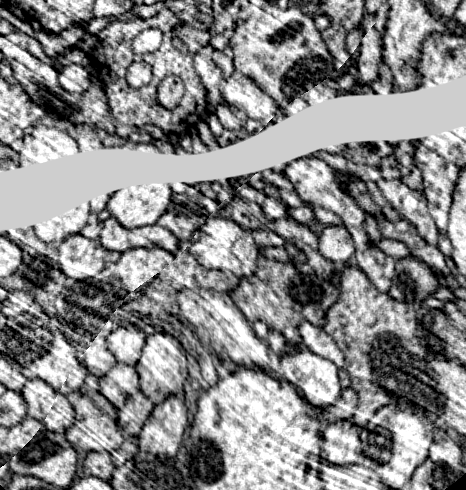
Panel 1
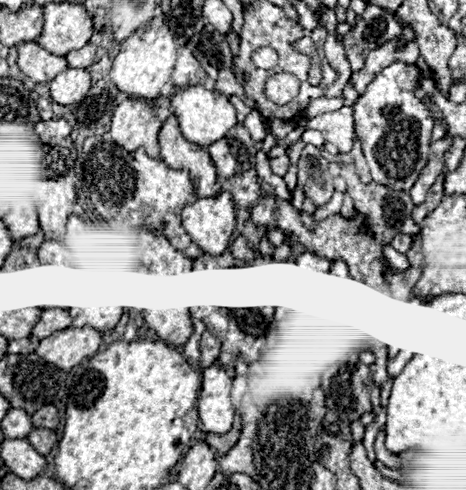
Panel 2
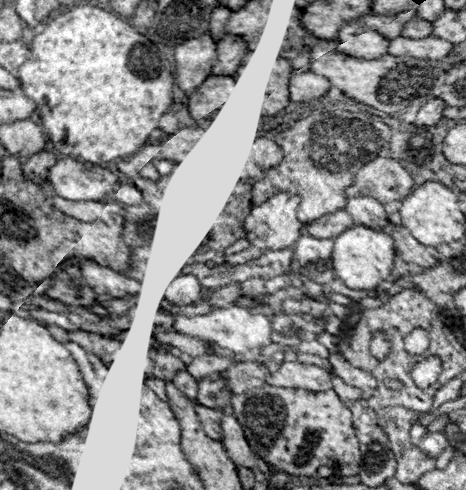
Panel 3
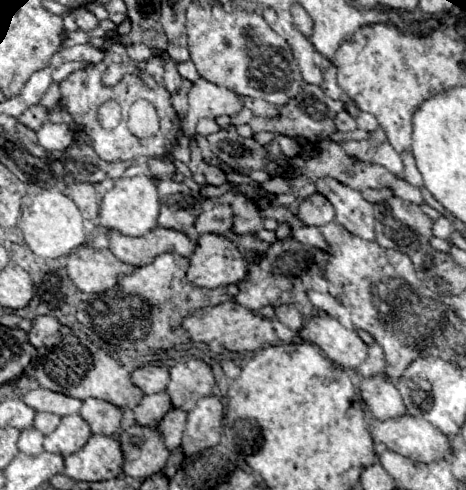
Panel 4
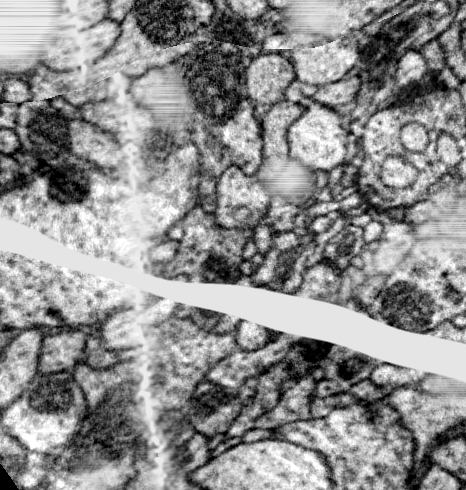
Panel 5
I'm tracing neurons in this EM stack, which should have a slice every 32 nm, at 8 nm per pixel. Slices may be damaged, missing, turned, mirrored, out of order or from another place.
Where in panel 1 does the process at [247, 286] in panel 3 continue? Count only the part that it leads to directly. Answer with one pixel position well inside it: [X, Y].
[272, 207]

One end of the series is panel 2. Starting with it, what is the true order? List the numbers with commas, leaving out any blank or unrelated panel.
2, 4, 5, 1, 3

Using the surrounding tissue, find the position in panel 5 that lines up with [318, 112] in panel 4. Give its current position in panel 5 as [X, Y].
[344, 368]

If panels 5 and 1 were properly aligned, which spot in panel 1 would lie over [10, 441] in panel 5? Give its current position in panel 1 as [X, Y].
[418, 477]

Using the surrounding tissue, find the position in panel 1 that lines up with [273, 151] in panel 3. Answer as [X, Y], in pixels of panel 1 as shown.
[188, 304]

